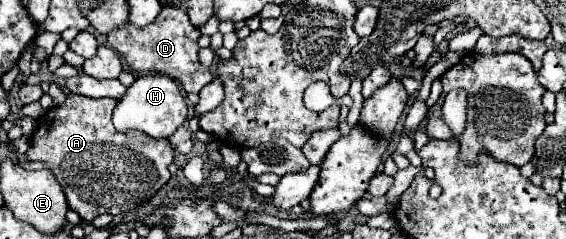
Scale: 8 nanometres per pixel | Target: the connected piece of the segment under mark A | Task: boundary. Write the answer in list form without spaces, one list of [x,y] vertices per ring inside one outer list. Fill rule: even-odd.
[[[67,95],[65,105],[49,109],[33,133],[27,161],[43,161],[63,187],[69,207],[91,223],[97,215],[123,215],[147,203],[171,177],[169,163],[173,147],[169,141],[157,141],[141,131],[119,133],[111,123],[117,101],[91,99],[85,95]]]

